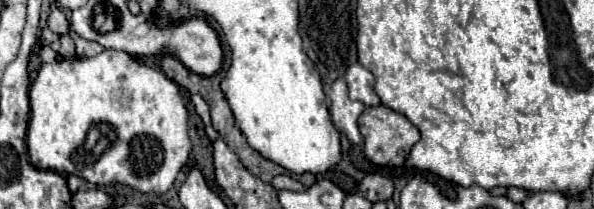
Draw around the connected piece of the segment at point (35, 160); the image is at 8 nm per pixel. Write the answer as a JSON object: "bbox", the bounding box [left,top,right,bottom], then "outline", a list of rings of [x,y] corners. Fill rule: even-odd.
{"bbox":[27,49,191,193],"outline":[[[107,49],[101,55],[89,57],[89,59],[81,59],[81,57],[61,57],[53,63],[43,63],[41,69],[37,71],[37,79],[31,83],[31,91],[29,91],[29,103],[31,103],[31,117],[29,117],[29,129],[27,129],[27,149],[29,149],[29,159],[37,169],[47,169],[47,171],[57,171],[61,175],[77,175],[83,181],[89,181],[93,185],[101,185],[101,187],[109,187],[109,185],[125,185],[137,193],[167,193],[167,189],[175,183],[179,171],[183,169],[183,165],[187,165],[189,161],[189,153],[191,153],[191,141],[189,141],[189,113],[187,107],[179,95],[179,87],[175,85],[175,81],[171,81],[163,71],[151,69],[143,63],[137,63],[131,55],[123,53],[123,51],[115,51],[115,49]],[[135,141],[137,149],[139,149],[139,171],[133,167],[131,163],[131,143]]]}

